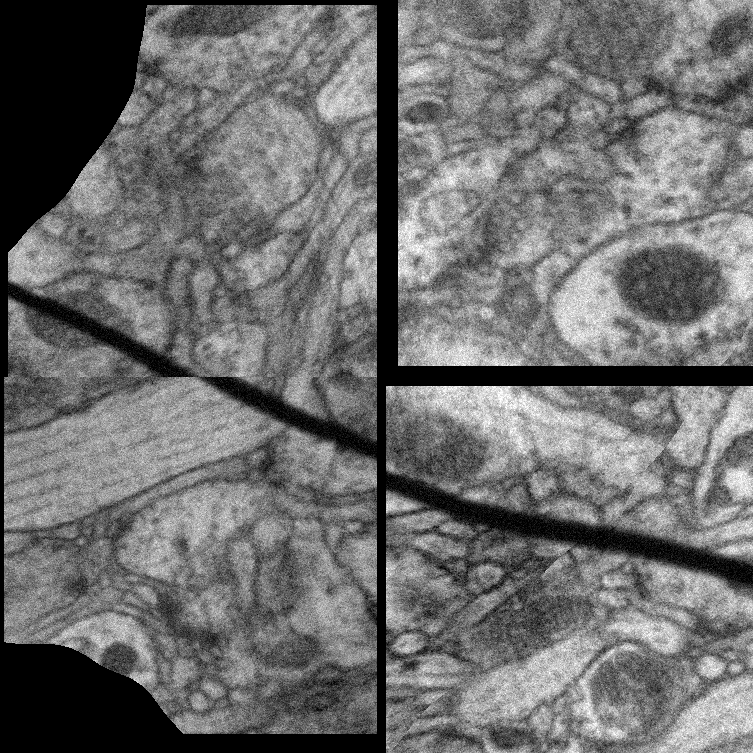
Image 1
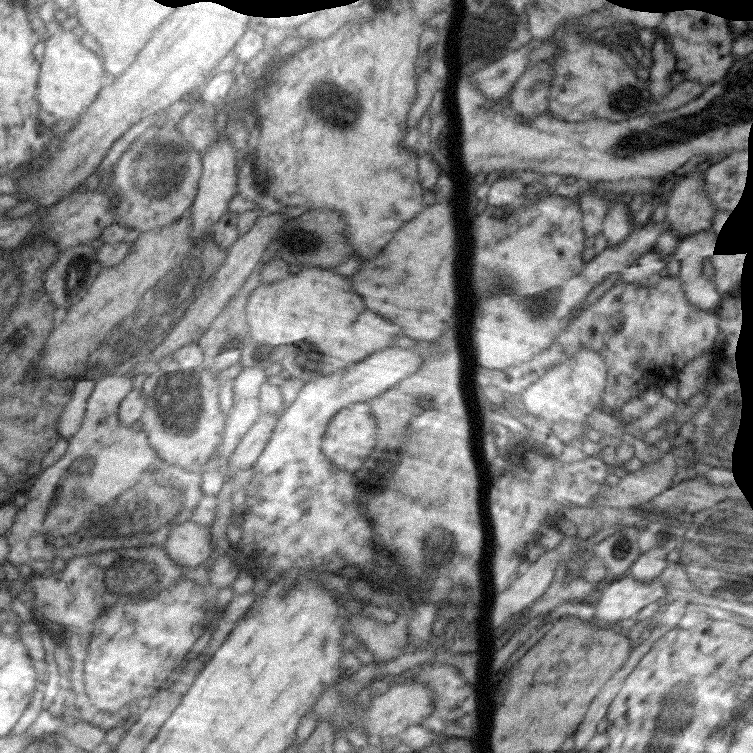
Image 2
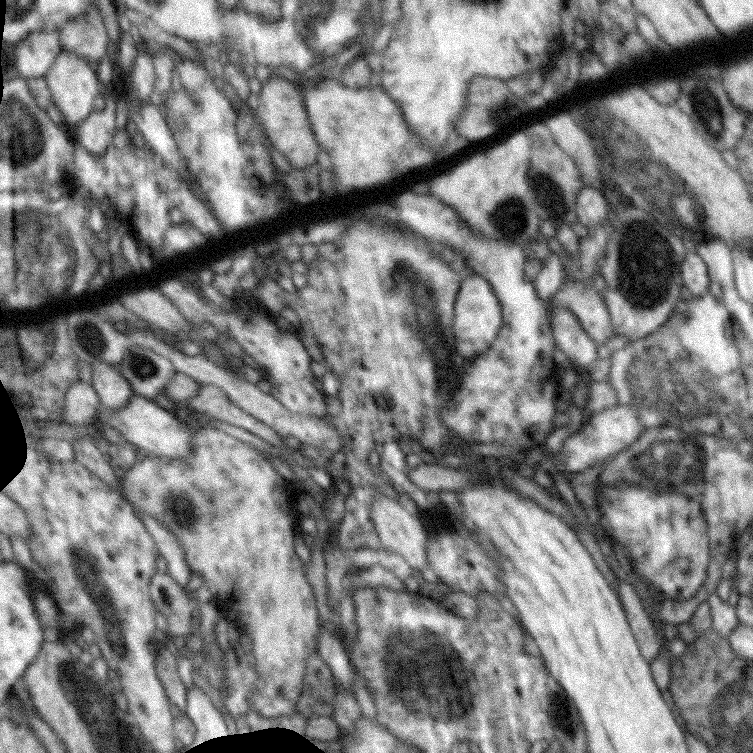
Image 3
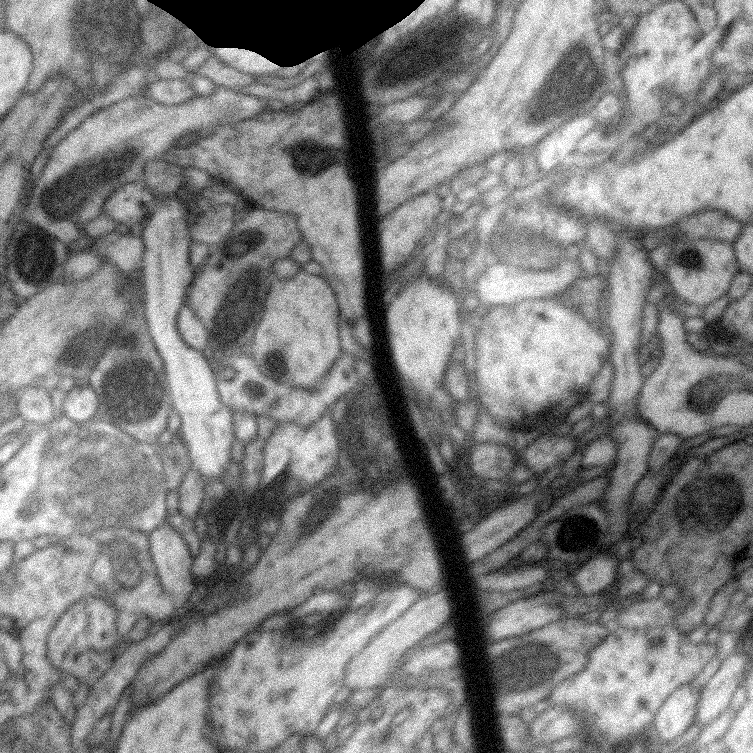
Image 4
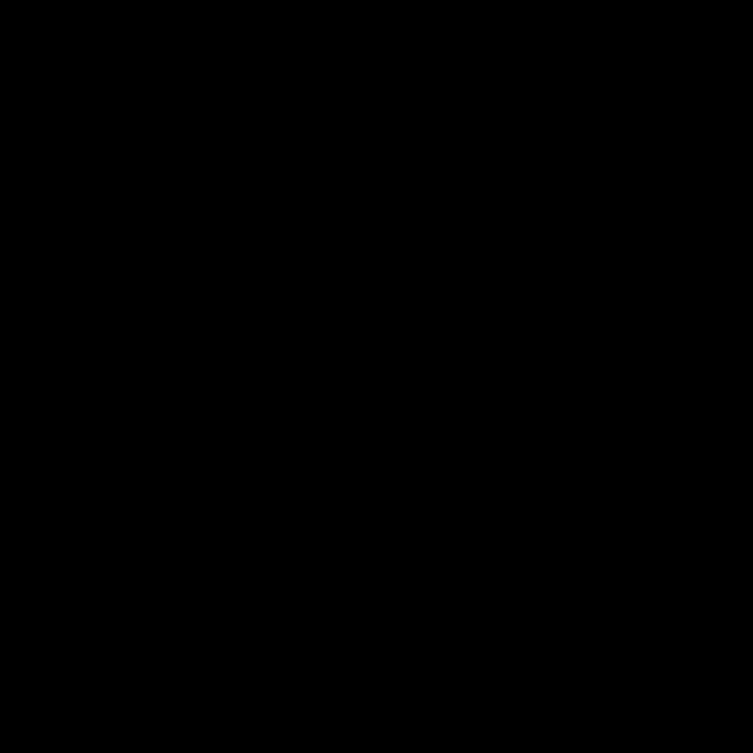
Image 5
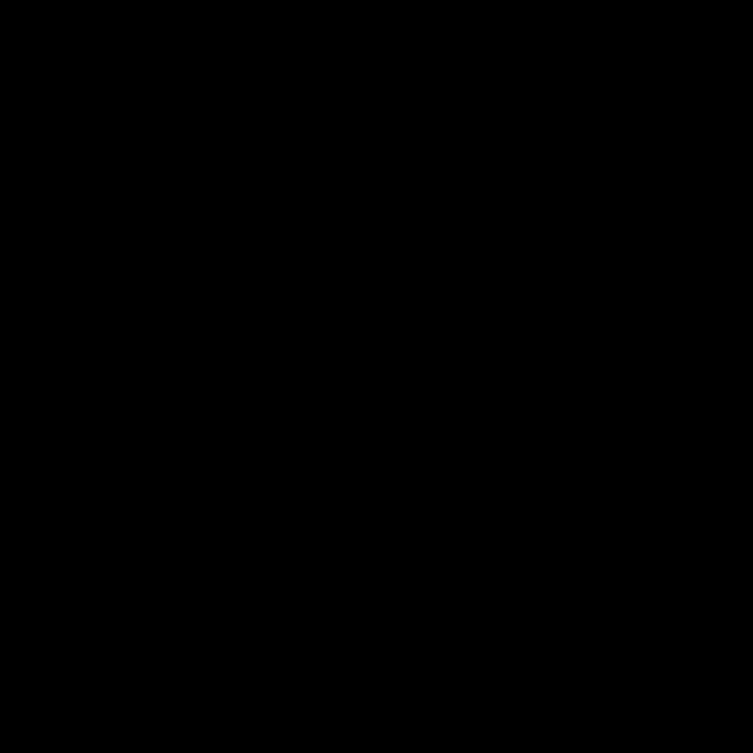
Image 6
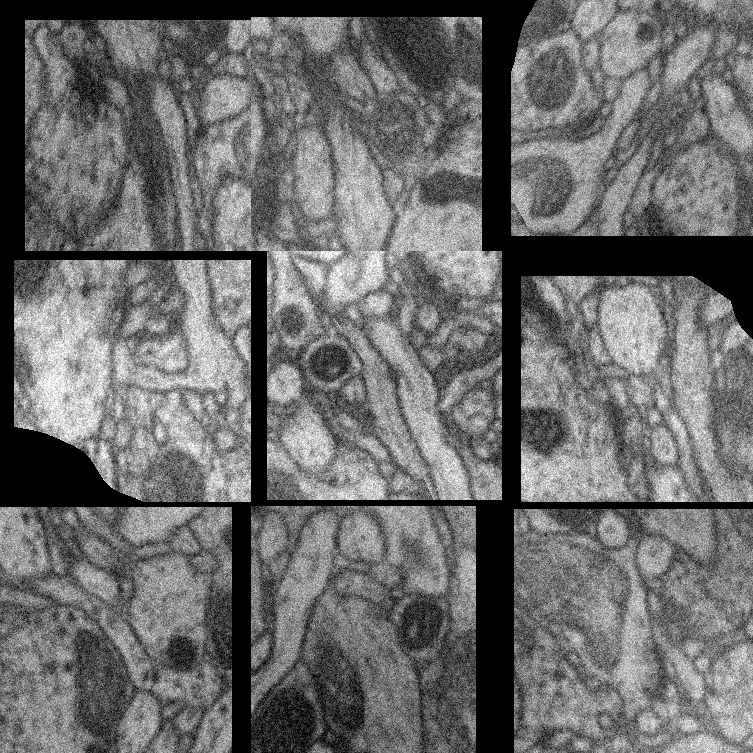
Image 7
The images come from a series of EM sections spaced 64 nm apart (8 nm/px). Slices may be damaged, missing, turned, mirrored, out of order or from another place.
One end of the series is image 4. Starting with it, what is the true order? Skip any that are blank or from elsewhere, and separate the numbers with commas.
4, 7, 3, 2, 1

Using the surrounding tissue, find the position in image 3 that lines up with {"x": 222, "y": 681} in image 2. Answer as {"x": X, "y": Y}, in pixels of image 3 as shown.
{"x": 570, "y": 561}

